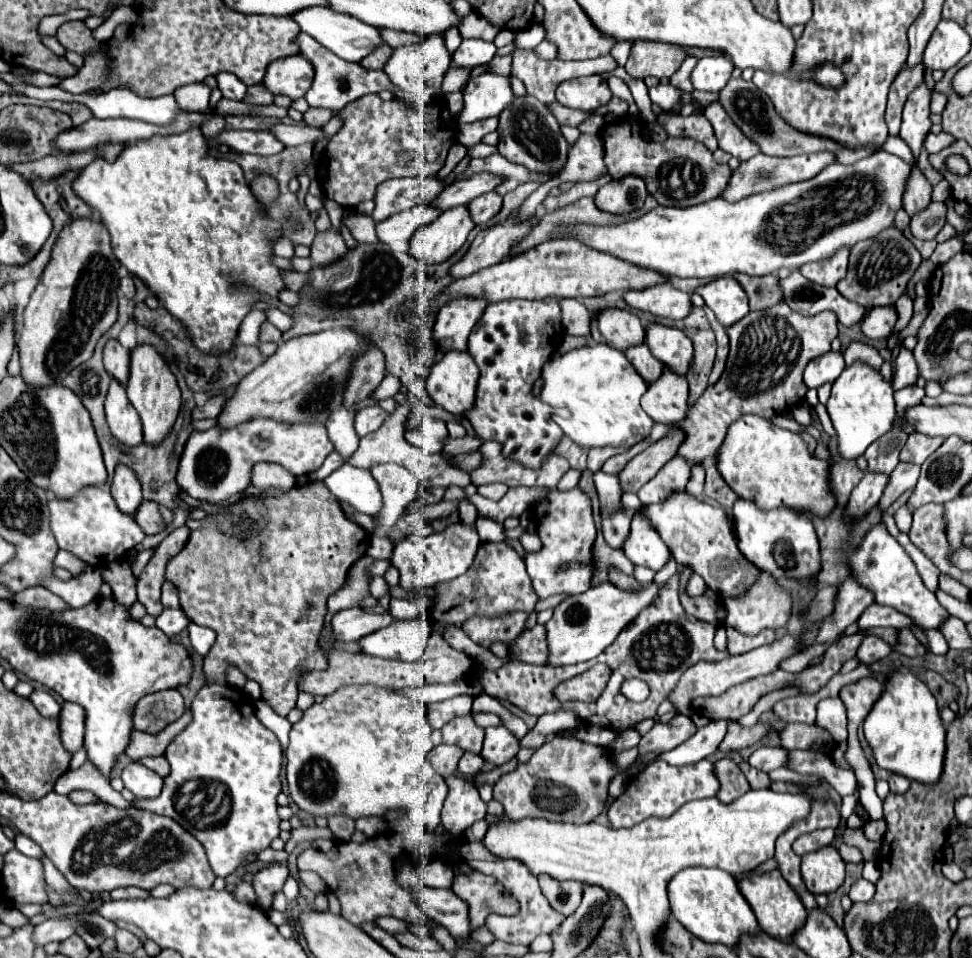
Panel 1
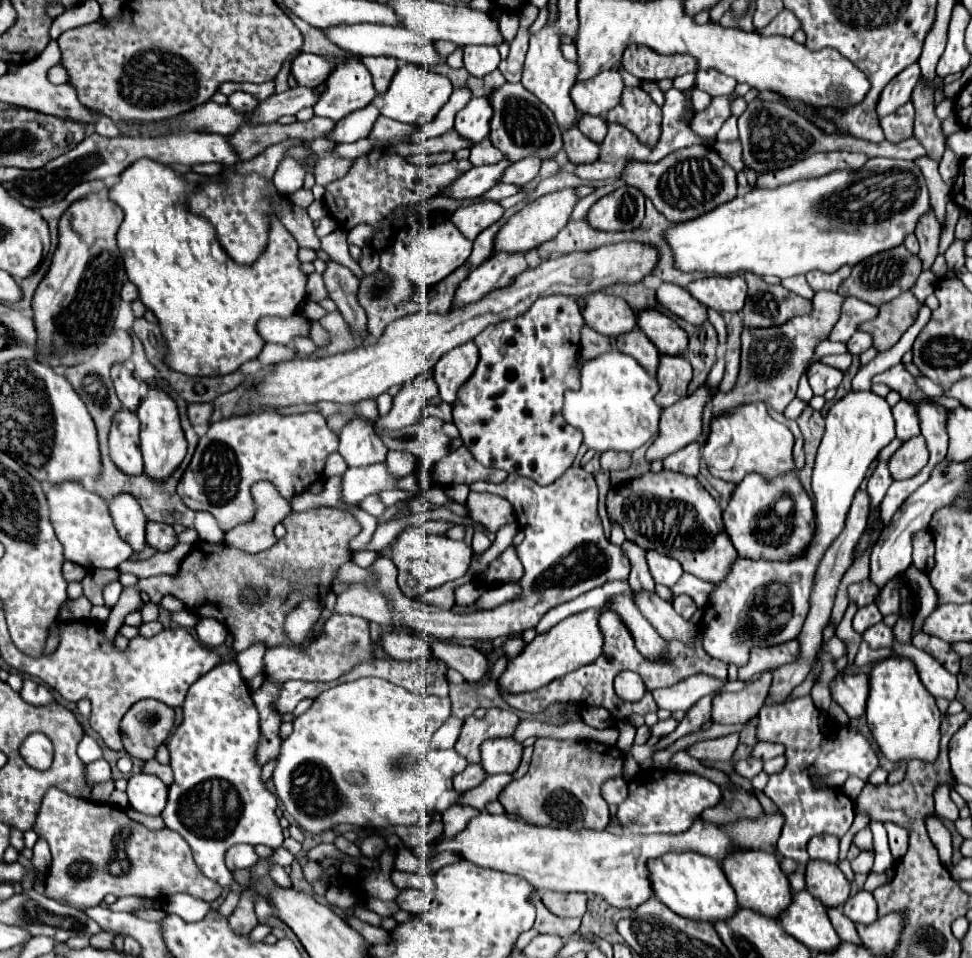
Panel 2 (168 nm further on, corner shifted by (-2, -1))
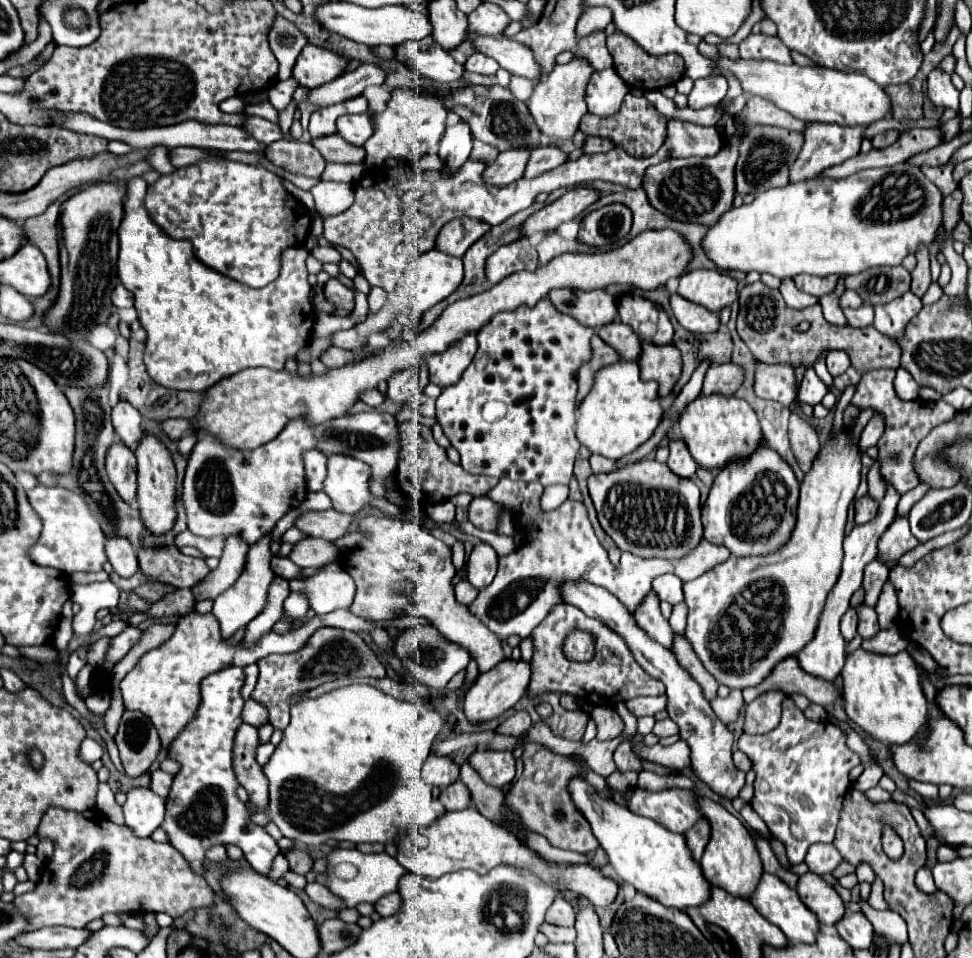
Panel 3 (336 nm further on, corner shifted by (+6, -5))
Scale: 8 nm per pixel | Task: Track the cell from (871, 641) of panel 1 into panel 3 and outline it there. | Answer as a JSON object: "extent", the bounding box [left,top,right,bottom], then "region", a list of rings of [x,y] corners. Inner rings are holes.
{"extent":[855,604,879,638],"region":[[[861,604],[855,610],[857,610],[857,616],[859,616],[859,634],[863,638],[871,638],[873,634],[877,634],[879,632],[879,624],[877,624],[875,608],[871,608],[867,604]]]}

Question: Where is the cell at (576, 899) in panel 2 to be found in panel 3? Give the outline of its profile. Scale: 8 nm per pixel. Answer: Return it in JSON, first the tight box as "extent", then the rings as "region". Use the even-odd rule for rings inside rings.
{"extent":[547,896,575,926],"region":[[[557,896],[553,906],[547,910],[547,922],[555,924],[555,926],[573,926],[575,924],[575,908],[563,896]]]}

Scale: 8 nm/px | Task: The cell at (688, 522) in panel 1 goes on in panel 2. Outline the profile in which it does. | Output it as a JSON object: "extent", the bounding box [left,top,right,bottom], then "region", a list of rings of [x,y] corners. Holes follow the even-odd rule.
{"extent":[607,470,739,582],"region":[[[661,470],[659,474],[647,472],[631,484],[609,492],[607,512],[609,518],[615,518],[623,526],[625,536],[633,538],[641,548],[655,548],[677,558],[685,572],[705,582],[723,582],[739,558],[725,532],[719,502],[711,498],[697,478],[669,470]]]}

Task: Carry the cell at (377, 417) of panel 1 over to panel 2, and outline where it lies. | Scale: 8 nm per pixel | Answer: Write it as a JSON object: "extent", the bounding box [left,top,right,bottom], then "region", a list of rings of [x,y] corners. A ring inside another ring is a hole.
{"extent":[339,416,387,466],"region":[[[365,416],[353,418],[339,434],[339,454],[349,466],[367,466],[385,460],[387,448],[377,438],[373,420]]]}

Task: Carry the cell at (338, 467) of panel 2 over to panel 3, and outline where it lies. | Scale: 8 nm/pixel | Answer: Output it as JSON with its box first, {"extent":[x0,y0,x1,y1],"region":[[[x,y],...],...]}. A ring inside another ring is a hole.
{"extent":[303,450,327,492],"region":[[[307,450],[303,454],[305,462],[305,476],[307,476],[307,488],[311,492],[323,490],[323,480],[327,474],[327,456],[319,450]]]}

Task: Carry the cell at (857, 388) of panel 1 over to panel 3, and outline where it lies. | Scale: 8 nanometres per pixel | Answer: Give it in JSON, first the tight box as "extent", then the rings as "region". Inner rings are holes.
{"extent":[683,430,861,690],"region":[[[849,430],[829,438],[801,482],[797,524],[789,540],[771,554],[731,556],[713,570],[683,584],[685,604],[689,606],[685,636],[707,672],[719,684],[735,690],[753,688],[761,684],[781,660],[797,656],[797,652],[813,640],[827,594],[841,574],[845,520],[859,488],[859,472],[861,450],[857,444],[851,444]],[[759,580],[771,580],[773,584],[769,590],[769,608],[765,610],[745,602],[747,616],[743,610],[735,610],[731,620],[729,604],[735,604],[735,598],[743,590],[751,590]],[[727,626],[733,626],[737,636],[727,636]],[[743,638],[753,638],[753,652],[743,652]]]}

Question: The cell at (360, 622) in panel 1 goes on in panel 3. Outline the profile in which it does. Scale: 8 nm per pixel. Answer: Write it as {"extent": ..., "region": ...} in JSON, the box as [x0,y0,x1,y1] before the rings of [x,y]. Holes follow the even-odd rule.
{"extent":[251,628,385,730],"region":[[[321,628],[309,638],[309,642],[301,650],[291,654],[269,654],[261,658],[257,664],[261,666],[261,678],[251,698],[269,710],[269,724],[279,730],[285,730],[289,724],[289,706],[291,706],[293,694],[309,692],[341,676],[349,676],[349,678],[383,678],[385,676],[383,664],[373,654],[373,650],[361,640],[361,636],[341,628]]]}

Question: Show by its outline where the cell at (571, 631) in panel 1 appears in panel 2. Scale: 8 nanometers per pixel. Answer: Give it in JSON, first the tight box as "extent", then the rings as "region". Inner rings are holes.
{"extent":[499,604,609,692],"region":[[[605,604],[603,608],[597,610],[583,610],[577,614],[567,616],[565,620],[561,620],[559,624],[555,624],[551,630],[537,634],[535,640],[531,644],[527,644],[521,652],[521,656],[517,656],[513,662],[507,664],[505,672],[499,678],[499,688],[509,690],[509,692],[531,692],[537,690],[545,684],[549,684],[555,678],[561,678],[581,666],[587,666],[591,662],[595,662],[601,652],[603,652],[603,632],[599,628],[599,618],[603,612],[609,612],[609,604]]]}

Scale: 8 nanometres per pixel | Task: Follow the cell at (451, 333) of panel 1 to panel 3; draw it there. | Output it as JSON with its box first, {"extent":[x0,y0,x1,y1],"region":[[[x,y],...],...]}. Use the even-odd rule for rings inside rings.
{"extent":[487,238,539,284],"region":[[[519,238],[511,244],[501,246],[495,254],[489,256],[487,278],[491,284],[497,284],[509,274],[515,274],[521,270],[533,272],[537,268],[537,264],[539,264],[537,250],[529,244],[527,238]]]}

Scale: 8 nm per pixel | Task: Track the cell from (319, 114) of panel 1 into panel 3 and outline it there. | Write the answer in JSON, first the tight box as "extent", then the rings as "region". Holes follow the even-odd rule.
{"extent":[311,134,365,164],"region":[[[331,134],[325,138],[315,138],[311,144],[321,152],[325,162],[335,164],[357,164],[365,160],[365,148],[347,144],[339,134]]]}

